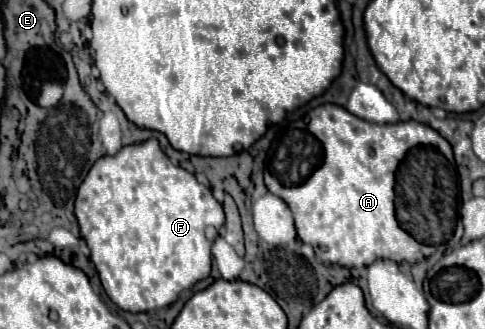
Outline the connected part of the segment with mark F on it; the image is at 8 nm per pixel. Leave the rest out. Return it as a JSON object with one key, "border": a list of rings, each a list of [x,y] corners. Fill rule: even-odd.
{"border":[[[157,140],[123,146],[115,156],[99,158],[79,186],[75,216],[107,296],[125,312],[169,306],[185,288],[207,278],[211,272],[211,244],[225,222],[223,206],[211,196],[211,190],[199,184],[191,172],[173,166]]]}

